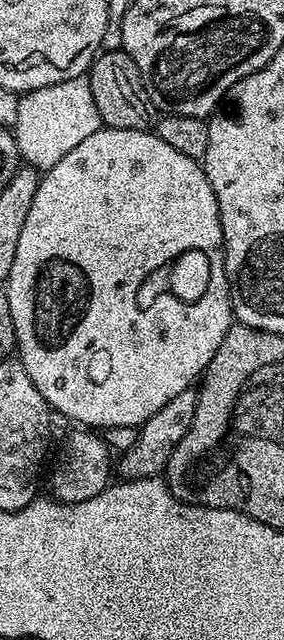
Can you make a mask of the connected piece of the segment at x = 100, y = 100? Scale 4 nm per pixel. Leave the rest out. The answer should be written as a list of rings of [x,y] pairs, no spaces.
[[[123,49],[99,53],[88,71],[92,97],[101,118],[101,125],[111,130],[150,130],[156,121],[156,111],[150,101],[136,60]]]

